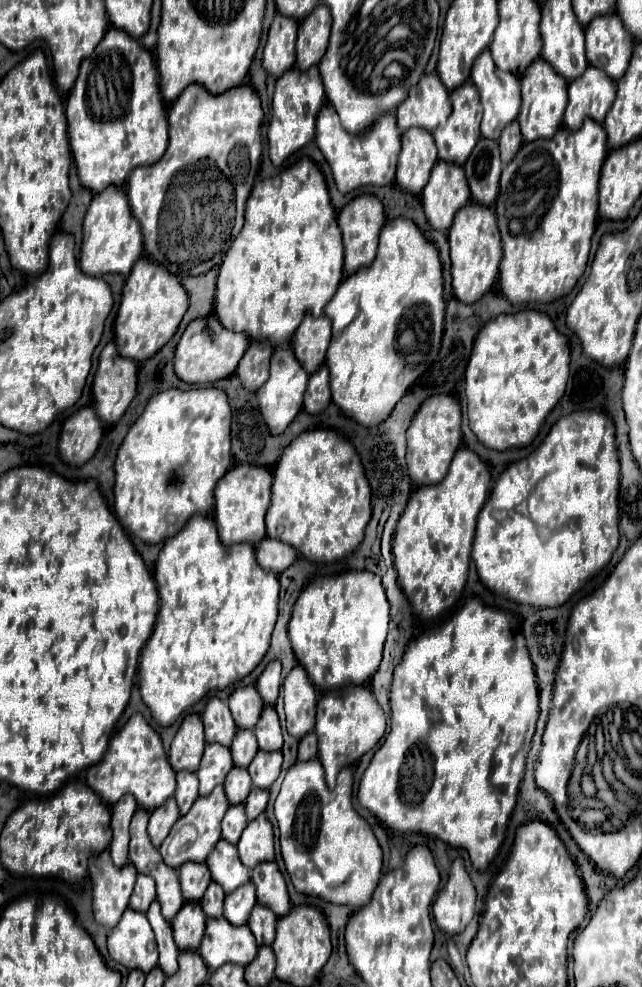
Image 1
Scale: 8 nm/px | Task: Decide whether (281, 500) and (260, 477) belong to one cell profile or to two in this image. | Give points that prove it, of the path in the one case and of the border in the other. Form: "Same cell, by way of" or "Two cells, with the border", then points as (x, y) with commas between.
Two cells, with the border (267, 535), (265, 517), (271, 502), (271, 487), (273, 484), (272, 468)

